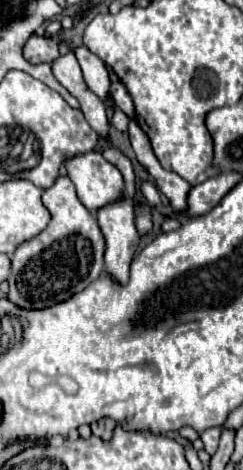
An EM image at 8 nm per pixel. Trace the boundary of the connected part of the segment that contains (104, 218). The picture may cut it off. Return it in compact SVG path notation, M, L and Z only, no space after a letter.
M124 194L116 200L116 204L106 204L98 212L98 224L106 238L106 272L126 284L132 256L140 244L140 232L136 228L136 202Z

